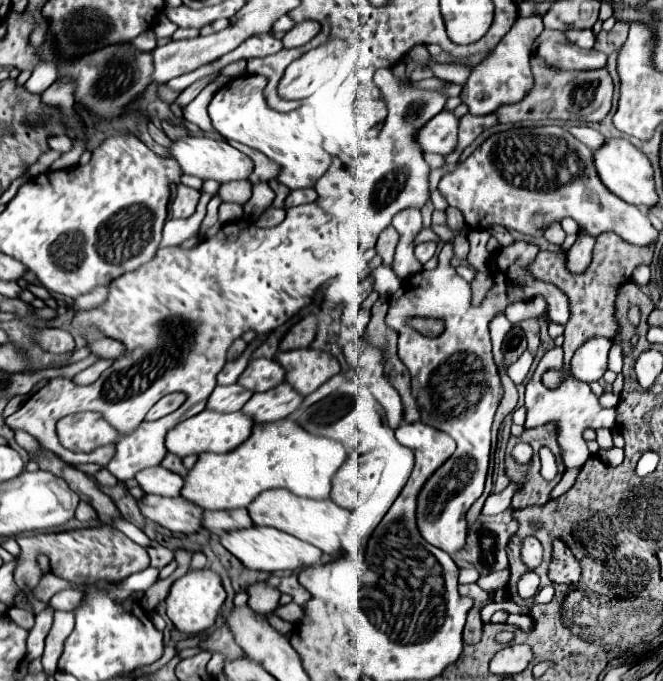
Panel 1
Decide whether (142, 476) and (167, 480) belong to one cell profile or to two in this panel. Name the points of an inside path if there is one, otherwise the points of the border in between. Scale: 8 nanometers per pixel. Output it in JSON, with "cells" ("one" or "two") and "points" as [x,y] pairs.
{"cells":"one","points":[[156,480]]}

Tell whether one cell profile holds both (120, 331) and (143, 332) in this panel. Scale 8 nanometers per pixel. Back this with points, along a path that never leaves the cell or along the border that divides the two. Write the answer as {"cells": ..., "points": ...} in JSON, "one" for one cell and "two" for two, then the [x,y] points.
{"cells":"one","points":[[132,328]]}

